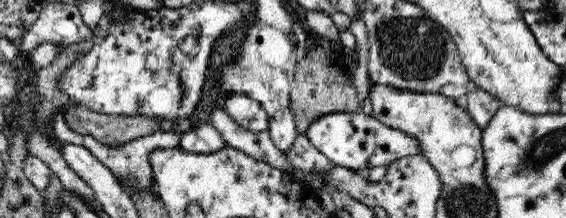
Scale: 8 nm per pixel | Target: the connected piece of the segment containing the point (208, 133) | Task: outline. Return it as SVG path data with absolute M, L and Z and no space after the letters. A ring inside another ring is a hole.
M202 123L193 130L182 133L178 147L193 154L210 155L227 147L221 133L212 124Z

